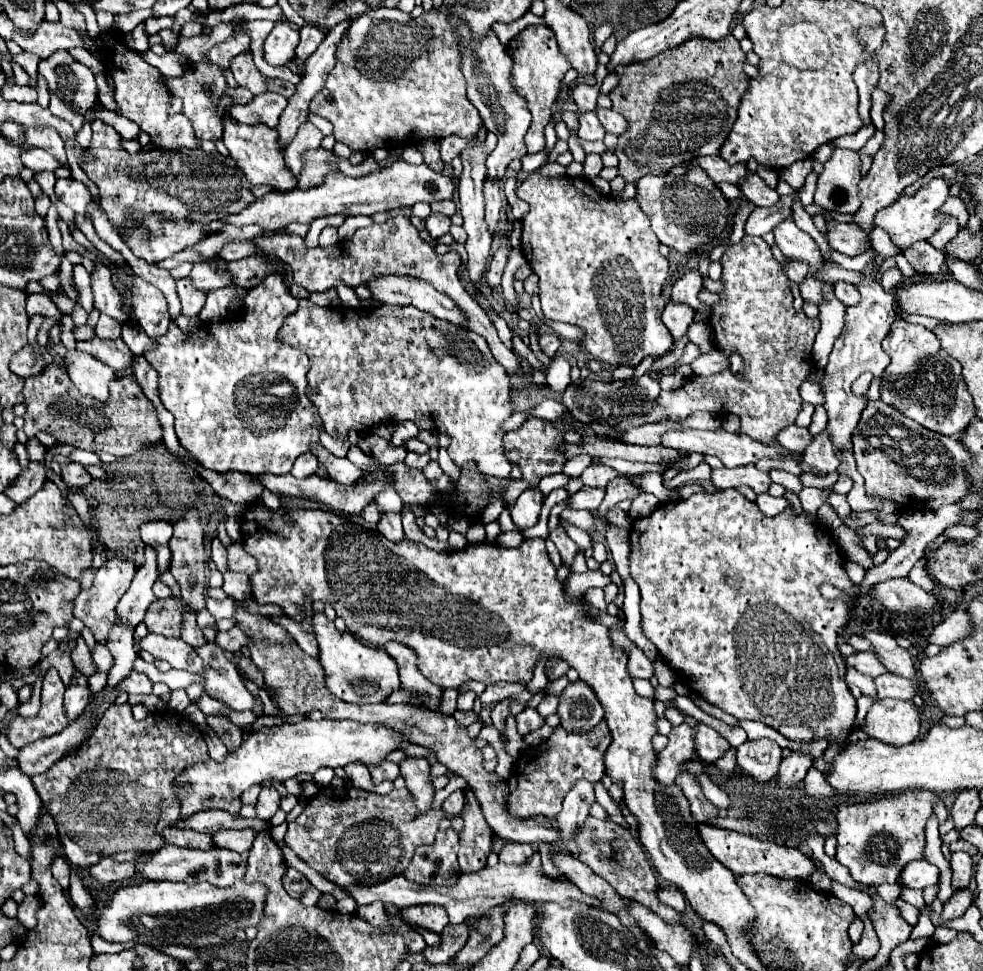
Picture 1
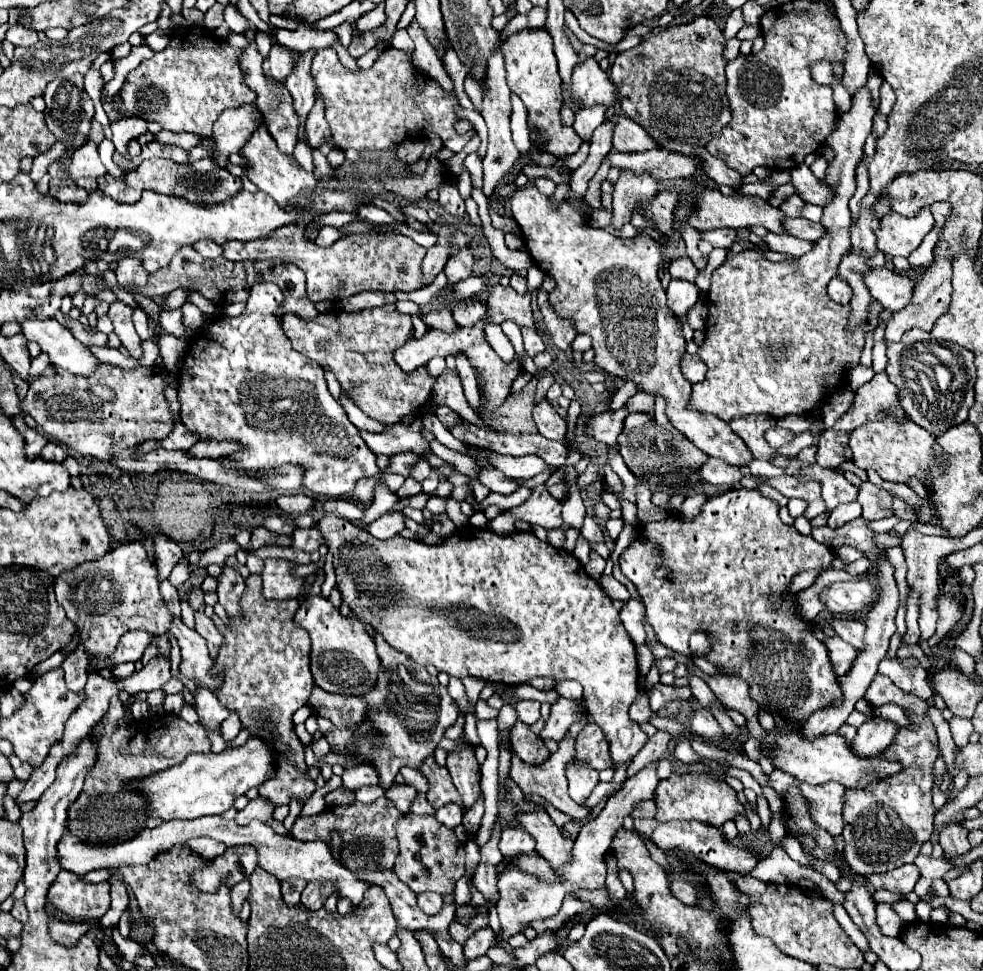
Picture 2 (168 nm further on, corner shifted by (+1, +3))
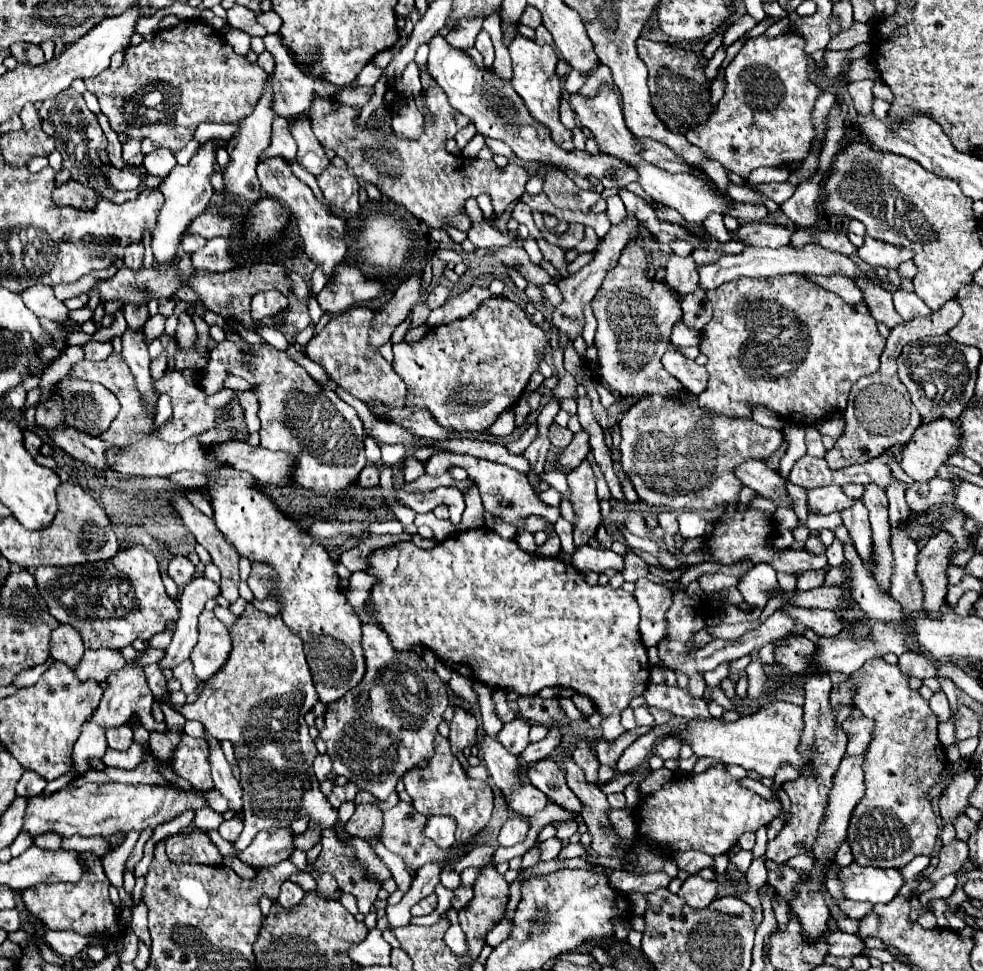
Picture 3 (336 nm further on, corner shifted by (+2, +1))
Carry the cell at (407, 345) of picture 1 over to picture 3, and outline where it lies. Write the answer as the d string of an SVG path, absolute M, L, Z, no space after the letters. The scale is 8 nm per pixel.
M352 307L344 313L332 315L322 333L306 345L306 355L326 371L330 381L338 383L344 391L370 407L374 401L382 401L386 407L404 407L404 381L394 373L390 363L384 363L380 353L372 353L372 349L368 349L368 325L372 323L372 313L372 309Z

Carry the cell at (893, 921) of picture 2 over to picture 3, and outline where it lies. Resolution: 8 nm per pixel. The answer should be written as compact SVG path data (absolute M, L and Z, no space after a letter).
M837 917L834 921L841 932L848 934L855 934L859 927L859 920Z

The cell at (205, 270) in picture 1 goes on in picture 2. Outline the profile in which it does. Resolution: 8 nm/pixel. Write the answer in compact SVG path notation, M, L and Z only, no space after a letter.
M179 287L179 289L171 291L171 293L167 295L167 309L181 309L183 303L187 301L187 295L189 295L189 293L193 293L193 291L187 289L187 287Z

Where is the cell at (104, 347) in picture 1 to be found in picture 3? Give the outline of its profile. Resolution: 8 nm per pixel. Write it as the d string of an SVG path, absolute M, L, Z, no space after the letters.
M34 285L22 291L22 301L32 313L36 313L38 317L60 321L66 317L68 309L62 301L54 301L54 299L56 297L48 285Z

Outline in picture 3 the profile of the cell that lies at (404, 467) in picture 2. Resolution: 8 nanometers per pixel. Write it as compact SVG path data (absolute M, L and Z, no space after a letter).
M366 465L362 471L360 471L360 477L356 481L360 487L372 487L372 485L378 485L378 469L374 465Z

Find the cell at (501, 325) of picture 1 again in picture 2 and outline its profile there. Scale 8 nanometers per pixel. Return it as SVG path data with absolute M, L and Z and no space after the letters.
M541 399L535 409L533 409L533 419L539 429L539 433L547 439L563 439L567 425L565 421L557 415L557 411L551 407L547 399Z

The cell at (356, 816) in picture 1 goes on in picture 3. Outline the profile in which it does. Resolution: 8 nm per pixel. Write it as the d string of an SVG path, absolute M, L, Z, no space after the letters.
M358 805L350 821L346 823L346 831L348 835L368 839L370 843L378 843L380 821L382 821L382 811L376 805Z

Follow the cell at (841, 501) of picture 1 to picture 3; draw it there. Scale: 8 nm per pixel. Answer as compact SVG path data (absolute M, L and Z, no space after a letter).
M856 501L854 507L846 509L840 513L842 515L842 523L848 529L858 555L872 565L874 563L874 545L872 545L872 529L870 529L870 521L868 521L868 509L864 509L864 505L860 501Z

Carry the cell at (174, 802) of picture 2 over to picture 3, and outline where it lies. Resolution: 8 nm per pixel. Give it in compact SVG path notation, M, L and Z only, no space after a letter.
M86 783L82 787L62 787L52 795L36 795L28 799L22 831L36 839L42 833L58 833L60 837L82 835L82 837L110 837L120 831L144 831L156 829L162 823L172 821L186 809L198 811L206 807L204 791L182 791L176 785L154 787L154 785L126 785L126 783Z

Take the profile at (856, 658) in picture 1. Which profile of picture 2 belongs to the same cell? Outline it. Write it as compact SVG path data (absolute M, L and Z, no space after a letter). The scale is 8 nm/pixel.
M831 637L825 645L827 645L827 649L829 649L829 657L831 657L831 661L833 661L835 675L837 675L837 677L847 675L849 669L853 667L853 661L855 661L857 655L859 655L859 649L855 649L853 645L845 643L841 637Z

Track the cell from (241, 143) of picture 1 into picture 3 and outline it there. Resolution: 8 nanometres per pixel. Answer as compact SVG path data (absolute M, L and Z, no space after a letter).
M272 157L272 159L264 159L262 163L258 163L258 179L262 183L262 189L268 197L272 199L280 199L282 205L286 205L292 213L292 219L298 223L300 227L300 235L304 239L304 251L310 257L310 261L318 267L322 267L322 273L326 277L326 281L334 279L334 269L344 261L346 255L346 243L344 243L344 221L336 215L330 213L328 207L324 207L314 193L310 191L308 185L304 185L298 177L294 177L294 173L290 171L290 165L282 159L282 157Z

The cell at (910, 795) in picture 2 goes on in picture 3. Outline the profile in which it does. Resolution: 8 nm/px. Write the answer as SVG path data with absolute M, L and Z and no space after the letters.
M874 657L862 665L854 675L854 705L864 717L874 719L872 741L864 753L864 777L866 795L860 805L856 805L852 815L852 825L848 827L848 843L858 865L872 865L880 869L902 869L918 855L930 855L940 837L940 825L932 811L932 803L926 799L928 789L938 781L938 773L946 765L944 747L938 741L938 721L932 713L928 701L920 691L910 689L908 675L900 671L898 665L886 663L882 657Z

